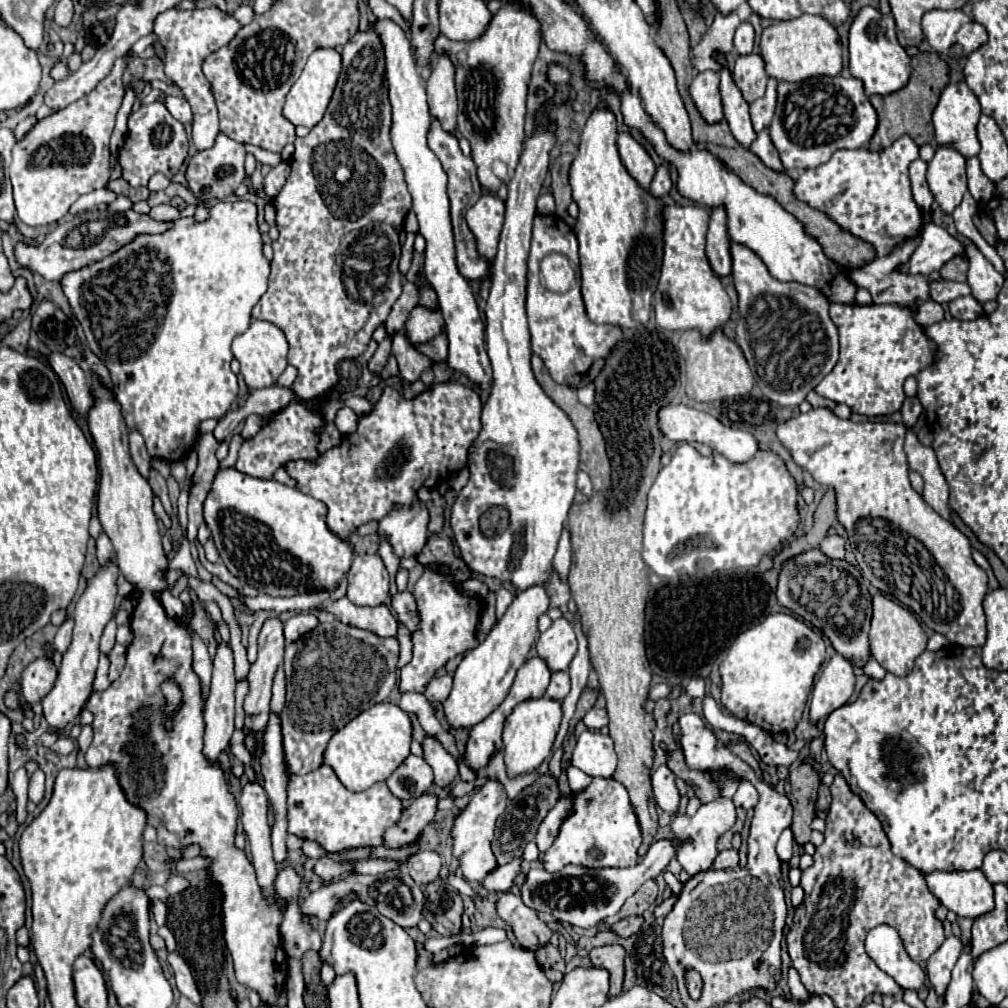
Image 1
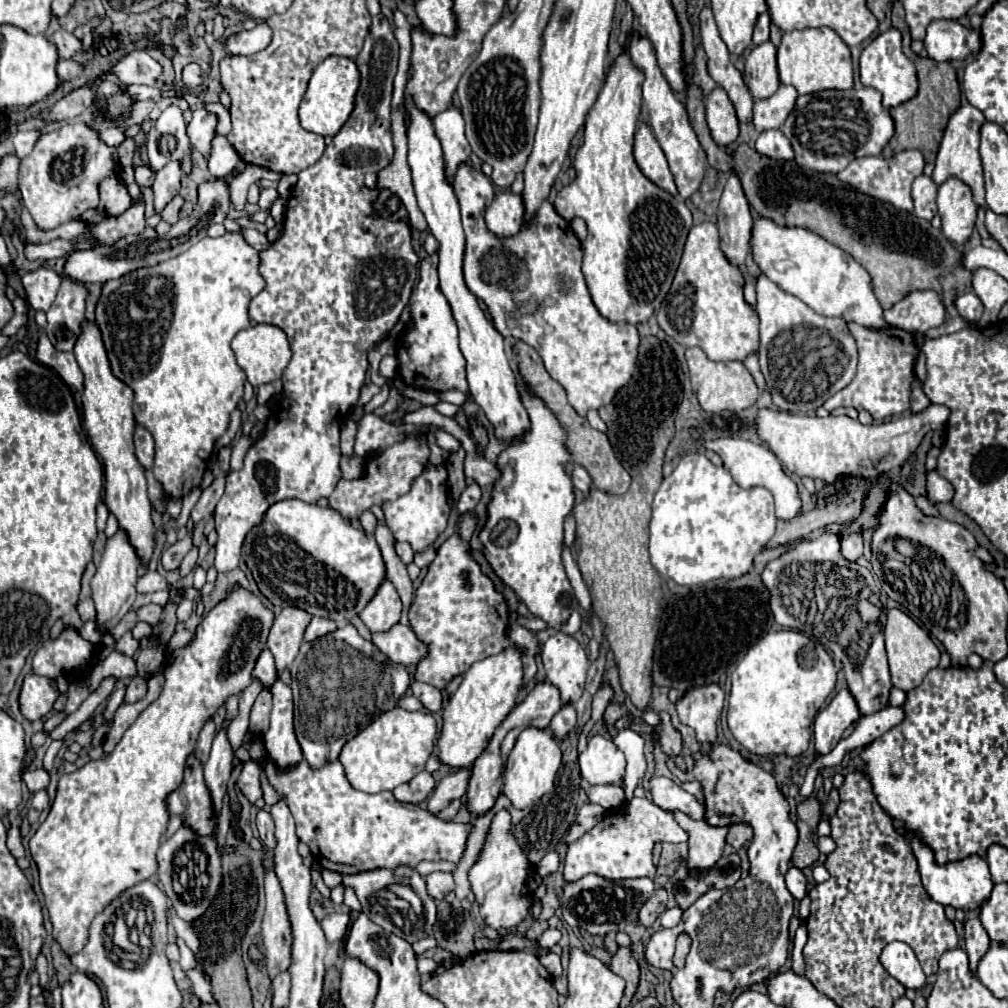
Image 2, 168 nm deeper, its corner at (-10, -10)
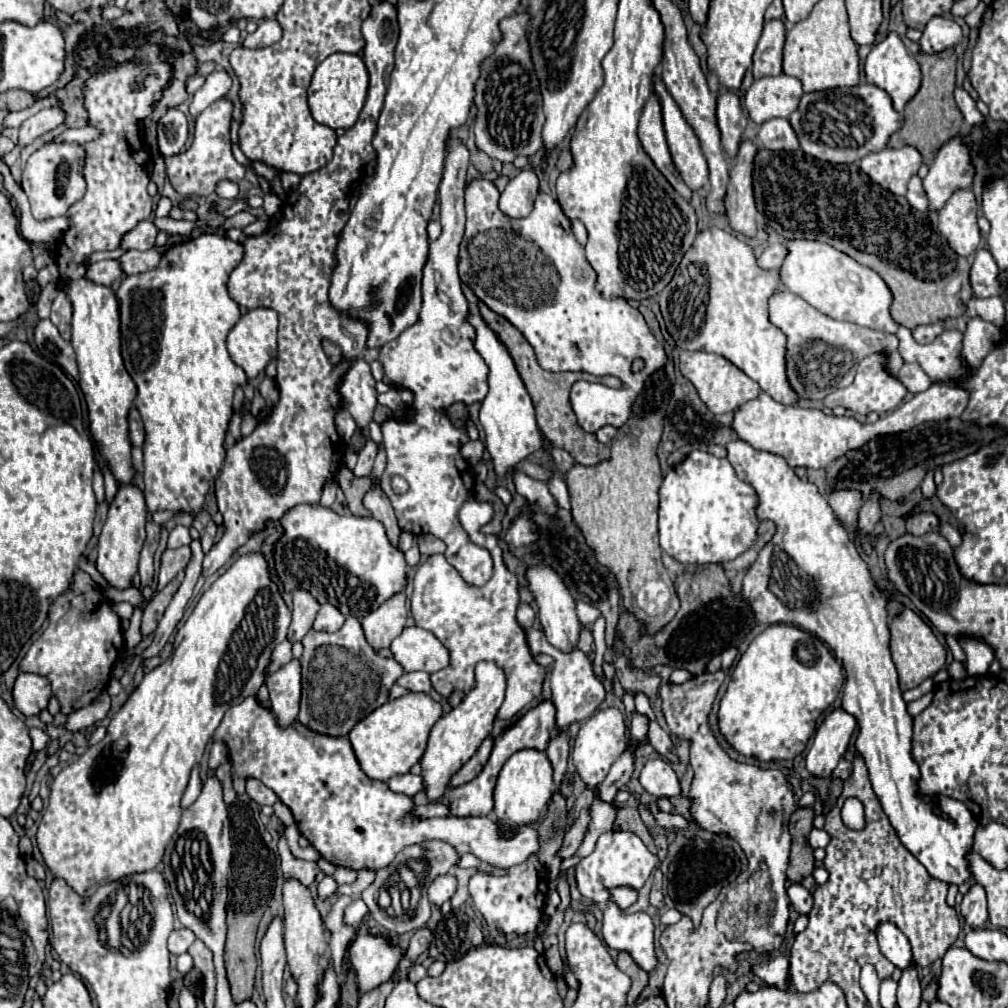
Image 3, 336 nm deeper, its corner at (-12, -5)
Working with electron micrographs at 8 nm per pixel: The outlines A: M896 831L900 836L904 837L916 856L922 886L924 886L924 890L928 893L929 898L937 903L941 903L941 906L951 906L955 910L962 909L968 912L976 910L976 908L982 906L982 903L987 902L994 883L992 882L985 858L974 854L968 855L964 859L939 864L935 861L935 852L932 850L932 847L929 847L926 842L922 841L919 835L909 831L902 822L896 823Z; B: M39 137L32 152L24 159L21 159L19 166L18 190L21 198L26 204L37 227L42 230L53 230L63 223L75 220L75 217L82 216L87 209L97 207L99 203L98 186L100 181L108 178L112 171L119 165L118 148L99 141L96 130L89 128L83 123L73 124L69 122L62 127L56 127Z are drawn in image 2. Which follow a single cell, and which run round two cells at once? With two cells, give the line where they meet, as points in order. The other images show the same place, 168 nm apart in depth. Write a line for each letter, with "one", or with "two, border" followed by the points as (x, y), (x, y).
A: one
B: one

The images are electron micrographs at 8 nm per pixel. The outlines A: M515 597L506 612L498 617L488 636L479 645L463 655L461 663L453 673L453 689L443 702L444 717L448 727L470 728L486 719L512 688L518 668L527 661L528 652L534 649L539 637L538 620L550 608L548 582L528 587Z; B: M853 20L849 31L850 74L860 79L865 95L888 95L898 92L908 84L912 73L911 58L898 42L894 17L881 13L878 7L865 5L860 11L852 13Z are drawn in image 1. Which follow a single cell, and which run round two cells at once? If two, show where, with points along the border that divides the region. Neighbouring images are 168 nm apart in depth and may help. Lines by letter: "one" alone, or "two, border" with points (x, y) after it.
A: one
B: one

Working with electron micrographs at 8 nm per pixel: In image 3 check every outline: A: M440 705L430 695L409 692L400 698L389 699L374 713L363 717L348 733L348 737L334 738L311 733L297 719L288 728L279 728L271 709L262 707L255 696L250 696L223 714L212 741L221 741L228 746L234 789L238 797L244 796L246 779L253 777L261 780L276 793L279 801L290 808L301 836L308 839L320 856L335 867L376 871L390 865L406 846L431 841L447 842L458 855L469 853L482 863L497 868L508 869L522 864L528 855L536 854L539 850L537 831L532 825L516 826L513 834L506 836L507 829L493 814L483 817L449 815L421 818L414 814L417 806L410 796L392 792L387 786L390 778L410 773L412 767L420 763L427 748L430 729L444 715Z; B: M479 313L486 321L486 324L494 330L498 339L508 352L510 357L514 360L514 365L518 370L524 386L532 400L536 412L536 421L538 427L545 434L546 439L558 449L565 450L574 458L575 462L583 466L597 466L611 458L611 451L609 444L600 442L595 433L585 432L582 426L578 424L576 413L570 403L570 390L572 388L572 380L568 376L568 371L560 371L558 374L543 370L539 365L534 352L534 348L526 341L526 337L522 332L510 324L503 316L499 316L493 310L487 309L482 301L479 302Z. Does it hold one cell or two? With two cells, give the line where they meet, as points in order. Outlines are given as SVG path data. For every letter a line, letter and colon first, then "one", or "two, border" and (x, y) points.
A: two, border (347, 737), (361, 770), (368, 777), (386, 783)
B: one

